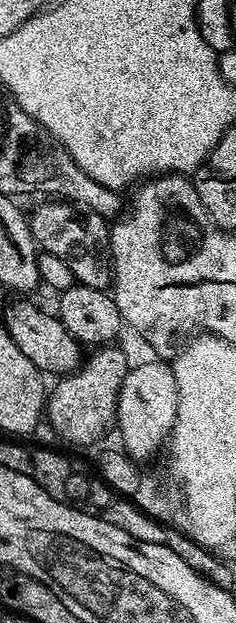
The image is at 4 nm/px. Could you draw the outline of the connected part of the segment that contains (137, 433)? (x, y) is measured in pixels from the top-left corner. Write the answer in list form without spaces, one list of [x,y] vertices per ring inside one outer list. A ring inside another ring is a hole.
[[[166,361],[153,362],[131,366],[124,377],[124,385],[120,385],[116,432],[122,438],[121,450],[135,461],[150,459],[161,447],[163,450],[174,428],[178,408],[178,386],[173,366]]]

